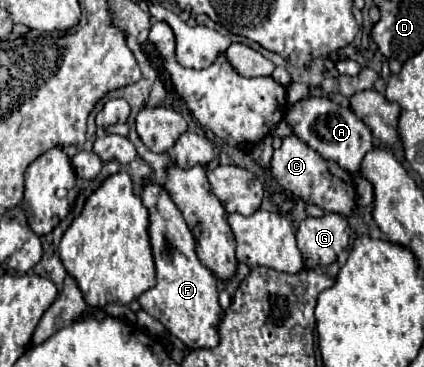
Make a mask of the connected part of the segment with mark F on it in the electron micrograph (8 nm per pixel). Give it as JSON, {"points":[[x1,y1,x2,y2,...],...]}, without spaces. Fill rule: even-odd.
{"points":[[147,182,141,188,141,202,149,210,149,218,165,218,161,228,155,228,155,224,149,226,149,242,157,270,157,284,139,296,141,308,163,322,165,328,173,336,183,340,189,348,217,346,221,322,217,278,199,262,195,254,195,238,167,190,157,182]]}

